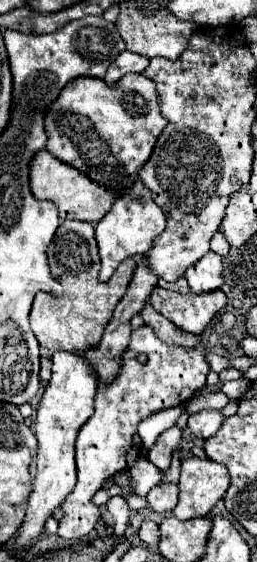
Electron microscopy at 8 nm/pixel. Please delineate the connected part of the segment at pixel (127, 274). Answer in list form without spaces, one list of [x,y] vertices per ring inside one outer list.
[[[66,219],[60,223],[50,247],[48,247],[48,259],[50,259],[50,269],[54,279],[58,279],[64,285],[64,295],[54,299],[54,297],[34,297],[32,303],[32,311],[30,311],[30,327],[40,343],[40,381],[48,383],[50,381],[50,367],[52,367],[52,355],[56,351],[86,351],[86,349],[94,349],[104,333],[106,323],[110,321],[110,315],[114,311],[114,307],[118,305],[118,301],[124,297],[126,287],[134,275],[136,269],[136,261],[134,259],[126,259],[124,263],[120,263],[118,271],[114,271],[114,277],[108,283],[102,283],[98,279],[98,271],[100,271],[100,261],[98,261],[98,249],[96,249],[96,239],[94,239],[94,225],[92,223],[84,223],[84,221],[72,221]]]

